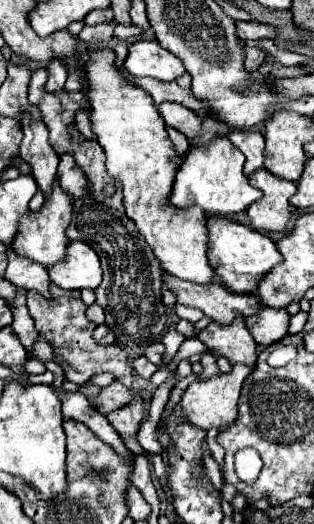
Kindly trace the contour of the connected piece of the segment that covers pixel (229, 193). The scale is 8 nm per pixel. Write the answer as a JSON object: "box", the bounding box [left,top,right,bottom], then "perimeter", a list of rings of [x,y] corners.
{"box":[170,137,262,217],"perimeter":[[[218,137],[204,147],[192,147],[176,173],[170,203],[180,209],[200,205],[206,215],[220,217],[246,211],[254,201],[262,199],[262,191],[250,185],[248,177],[242,173],[242,167],[244,155],[228,139]]]}

